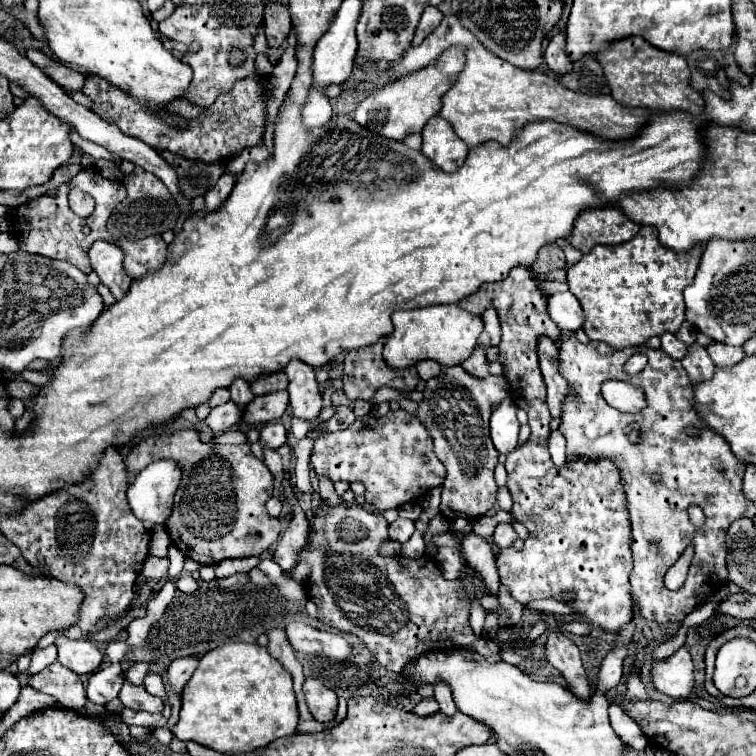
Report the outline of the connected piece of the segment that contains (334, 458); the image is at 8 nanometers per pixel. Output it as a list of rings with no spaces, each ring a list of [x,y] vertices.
[[[391,410],[383,418],[373,418],[373,416],[357,418],[343,432],[323,434],[321,438],[315,440],[313,454],[311,454],[311,468],[317,472],[317,476],[325,476],[331,482],[361,480],[367,486],[367,502],[379,508],[381,512],[389,508],[399,508],[407,502],[417,502],[427,492],[431,492],[435,486],[439,486],[445,478],[445,466],[439,462],[439,458],[433,452],[433,440],[429,432],[417,420],[415,414],[409,414],[405,410],[397,410],[397,412]]]

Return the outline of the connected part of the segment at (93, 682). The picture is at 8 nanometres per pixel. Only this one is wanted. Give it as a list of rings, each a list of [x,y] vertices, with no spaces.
[[[111,664],[107,668],[97,670],[87,682],[87,700],[105,706],[113,698],[117,698],[121,690],[121,682],[125,682],[125,676],[119,664]]]

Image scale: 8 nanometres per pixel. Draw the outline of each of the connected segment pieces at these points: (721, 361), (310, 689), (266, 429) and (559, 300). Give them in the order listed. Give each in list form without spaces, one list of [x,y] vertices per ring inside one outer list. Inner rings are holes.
[[[711,342],[707,346],[707,352],[711,352],[711,360],[715,362],[715,366],[721,366],[721,368],[735,366],[737,362],[743,360],[741,348],[733,348],[733,346],[727,346],[727,344],[721,344],[721,342]]]
[[[309,678],[303,684],[303,692],[305,692],[305,698],[307,698],[309,712],[317,722],[329,722],[329,720],[335,718],[337,694],[331,688],[327,688],[317,678]]]
[[[267,422],[263,428],[261,428],[261,438],[259,442],[265,446],[265,448],[271,448],[271,450],[279,450],[287,440],[287,430],[283,428],[281,422]]]
[[[569,290],[557,292],[549,298],[549,316],[563,332],[571,332],[571,334],[581,330],[585,320],[579,300]]]

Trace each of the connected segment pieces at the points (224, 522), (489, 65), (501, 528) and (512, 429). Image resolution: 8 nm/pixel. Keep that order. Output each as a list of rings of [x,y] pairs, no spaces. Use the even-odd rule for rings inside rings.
[[[183,430],[171,436],[159,434],[143,440],[129,452],[127,470],[137,474],[143,466],[159,458],[175,458],[183,468],[183,480],[167,520],[167,532],[187,558],[199,564],[219,564],[227,558],[259,556],[277,542],[281,522],[279,518],[271,518],[265,510],[265,502],[273,496],[273,474],[251,454],[249,444],[211,446],[199,440],[197,430]]]
[[[445,16],[437,30],[429,34],[429,38],[425,38],[421,46],[409,46],[403,58],[393,62],[391,74],[395,78],[401,78],[405,74],[433,64],[433,60],[443,50],[447,50],[449,44],[463,44],[469,48],[467,66],[459,74],[455,86],[443,96],[443,108],[439,116],[453,126],[455,134],[461,140],[465,140],[469,148],[477,148],[485,144],[485,140],[509,146],[515,134],[523,130],[529,122],[543,120],[569,124],[577,130],[585,130],[605,140],[635,138],[653,114],[653,110],[649,108],[627,108],[611,96],[587,96],[581,92],[567,90],[555,78],[545,76],[541,70],[519,70],[513,64],[491,54],[487,48],[483,48],[477,42],[477,38],[457,22],[455,16]]]
[[[499,524],[499,526],[495,528],[495,534],[493,534],[493,540],[495,540],[495,544],[497,544],[499,548],[509,548],[509,546],[513,546],[513,542],[515,542],[517,538],[519,538],[519,536],[517,536],[517,532],[513,530],[511,524]]]
[[[507,398],[491,414],[491,440],[501,454],[509,454],[517,448],[519,422],[515,412],[517,412],[517,406],[513,404],[511,398]]]

